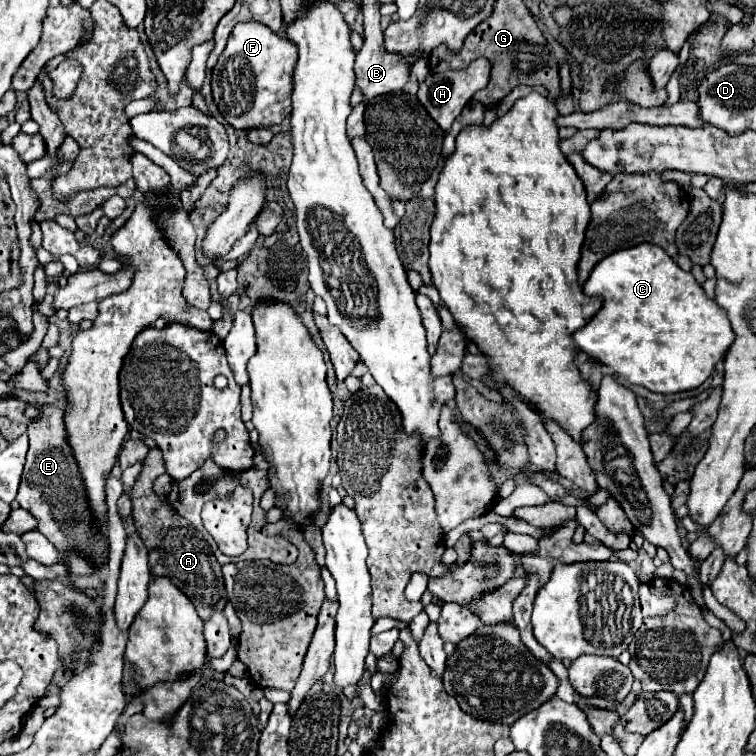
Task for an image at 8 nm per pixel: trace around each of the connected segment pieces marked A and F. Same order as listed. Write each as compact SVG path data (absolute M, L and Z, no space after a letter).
M152 448L148 458L144 460L144 468L138 478L138 484L134 484L134 488L132 488L134 526L136 526L136 532L142 538L144 546L148 548L150 572L154 576L170 578L170 582L190 598L190 602L198 610L198 616L206 622L210 618L212 610L224 610L224 606L228 602L222 566L218 564L218 560L216 560L210 544L204 540L204 536L202 536L202 540L192 540L192 538L196 538L194 534L198 534L198 532L192 532L192 526L184 518L180 518L174 512L174 508L170 508L170 504L166 504L166 498L160 498L152 492L152 482L156 480L156 476L160 476L164 472L166 472L166 468L164 468L162 452L158 448Z
M242 22L236 24L232 30L228 44L218 58L218 64L212 70L212 96L222 112L222 116L234 126L242 130L254 130L254 128L268 128L272 124L280 124L286 116L292 112L292 88L294 88L294 66L298 60L296 44L290 42L286 36L270 32L264 24L258 22Z

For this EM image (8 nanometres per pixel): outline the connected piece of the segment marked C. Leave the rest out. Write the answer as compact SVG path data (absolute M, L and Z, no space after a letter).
M638 244L594 266L584 294L602 296L602 310L572 338L576 346L630 384L660 394L702 386L734 342L726 312L708 298L692 272L684 272L660 246Z

